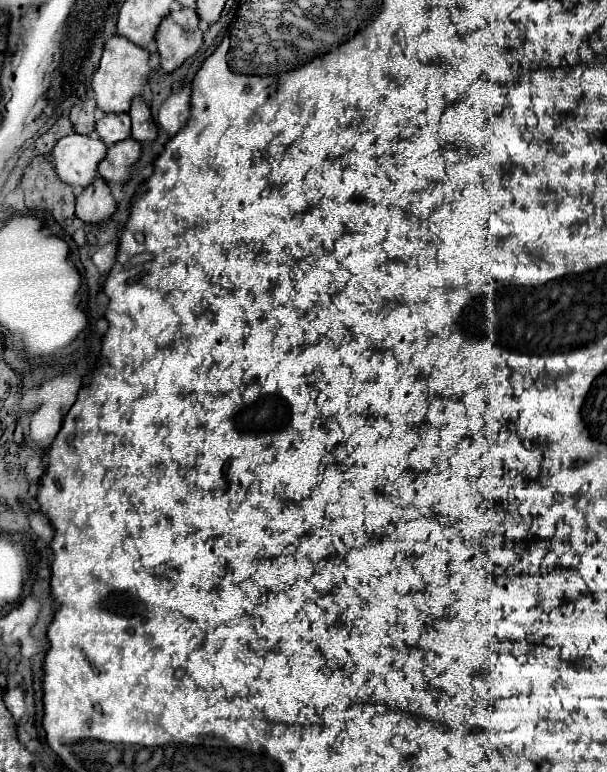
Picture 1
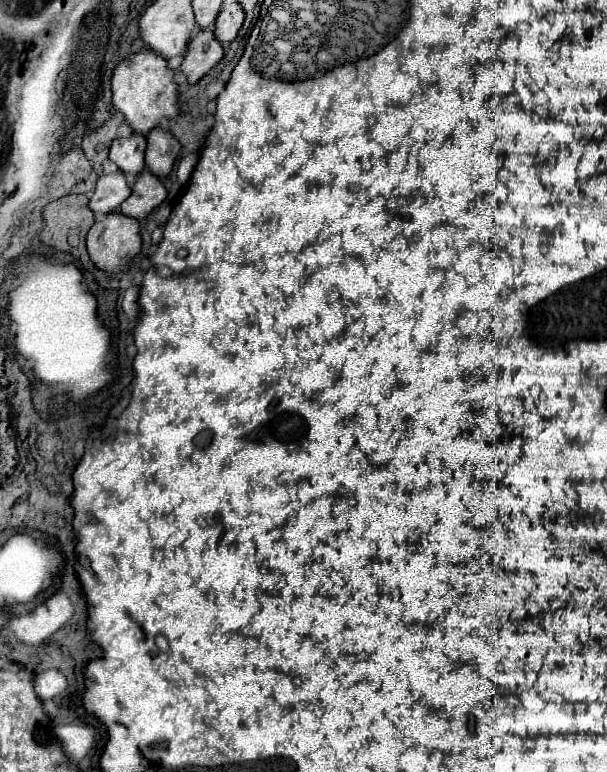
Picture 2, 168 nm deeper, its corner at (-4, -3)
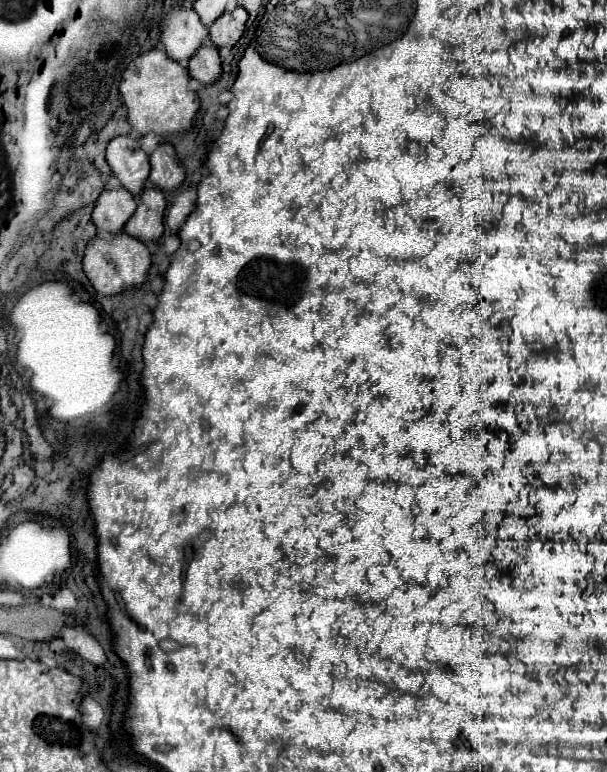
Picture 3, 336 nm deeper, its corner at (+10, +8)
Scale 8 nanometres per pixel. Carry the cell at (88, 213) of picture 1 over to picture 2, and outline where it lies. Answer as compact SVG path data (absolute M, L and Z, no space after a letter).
M99 214L87 232L87 250L95 266L105 272L117 272L139 252L139 222L121 214Z

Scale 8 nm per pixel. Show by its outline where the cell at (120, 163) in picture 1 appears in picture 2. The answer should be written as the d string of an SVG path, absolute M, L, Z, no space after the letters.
M143 170L135 176L131 184L131 194L127 196L127 202L123 202L121 210L131 218L145 218L165 200L165 196L167 192L159 178L155 178L149 170Z

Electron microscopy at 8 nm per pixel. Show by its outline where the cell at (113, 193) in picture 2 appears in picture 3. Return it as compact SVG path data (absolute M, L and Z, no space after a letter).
M105 189L95 205L93 223L107 235L119 235L125 231L125 223L131 219L137 203L125 189Z

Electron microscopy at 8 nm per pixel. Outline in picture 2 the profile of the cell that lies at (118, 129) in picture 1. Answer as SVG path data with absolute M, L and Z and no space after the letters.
M133 132L125 140L113 140L111 150L109 150L109 158L113 164L117 164L117 168L121 172L125 172L129 178L133 178L145 168L145 162L143 162L145 146L147 146L145 136Z

